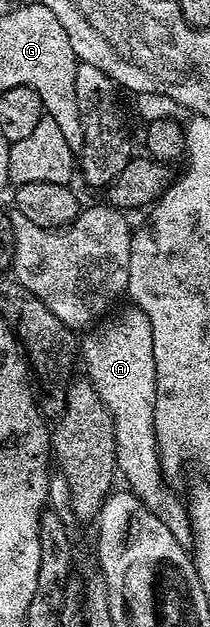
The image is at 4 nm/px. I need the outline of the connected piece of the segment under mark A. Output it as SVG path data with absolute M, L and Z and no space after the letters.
M135 305L128 306L128 309L122 309L116 313L111 312L108 316L105 316L102 320L99 320L94 326L91 326L86 332L86 336L81 338L80 341L80 359L82 362L82 367L85 367L86 377L92 388L98 393L99 397L108 407L108 412L112 415L112 420L115 425L115 453L116 453L116 466L117 472L123 477L125 477L128 484L127 488L129 491L141 501L148 509L152 510L160 520L167 526L170 533L175 533L176 531L192 531L192 521L189 515L189 510L186 508L185 502L178 499L177 495L166 485L164 479L166 480L166 475L163 470L163 464L160 461L160 451L157 449L157 435L156 429L154 427L154 411L157 405L157 369L154 364L154 341L153 341L153 330L150 328L149 318L146 317L143 310Z

